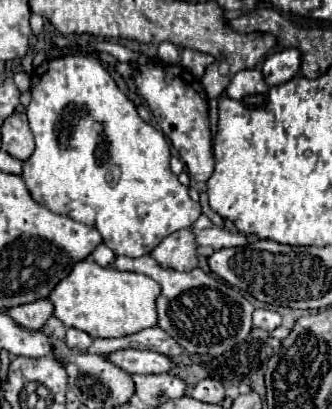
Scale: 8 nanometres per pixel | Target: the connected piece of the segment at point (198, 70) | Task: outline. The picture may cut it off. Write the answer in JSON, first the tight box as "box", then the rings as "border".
{"box":[182,48,214,78],"border":[[[186,48],[182,52],[182,66],[186,70],[190,70],[196,78],[202,78],[204,76],[204,70],[208,68],[208,64],[212,64],[214,58],[210,54],[200,54],[200,52],[194,52],[190,48]]]}

